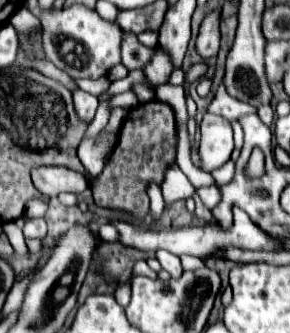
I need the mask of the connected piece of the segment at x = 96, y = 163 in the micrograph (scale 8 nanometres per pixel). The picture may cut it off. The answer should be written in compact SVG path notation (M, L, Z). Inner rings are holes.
M108 136L104 142L96 144L94 138L88 138L88 140L84 140L84 142L80 144L78 156L80 156L80 160L82 160L82 164L84 164L84 168L86 168L86 172L88 172L90 178L98 178L98 176L102 174L104 156L106 156L106 152L110 150L112 140L116 140L116 138L114 138L114 136Z

